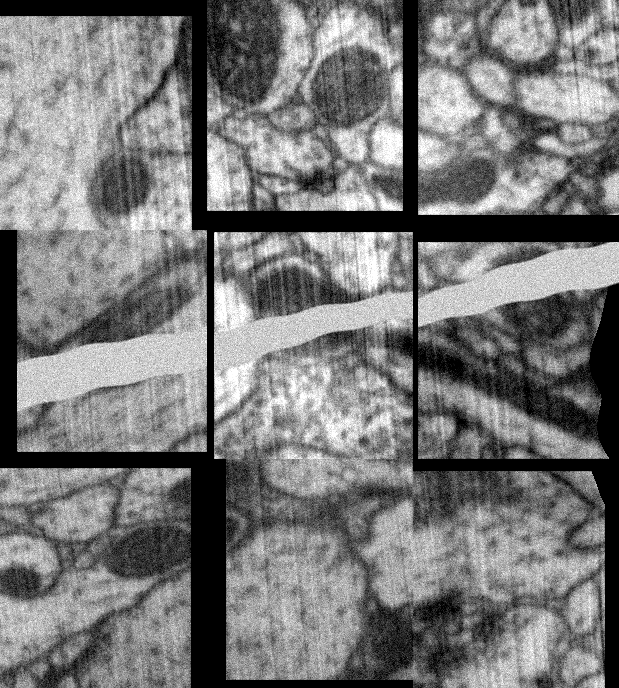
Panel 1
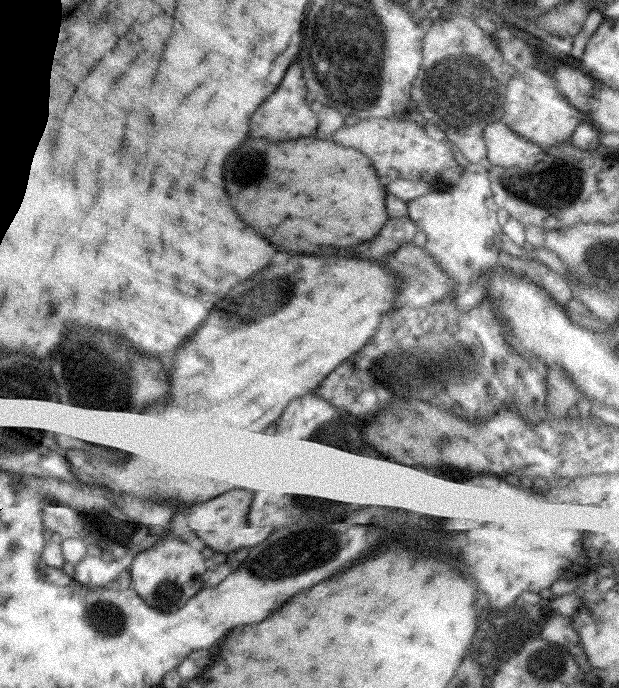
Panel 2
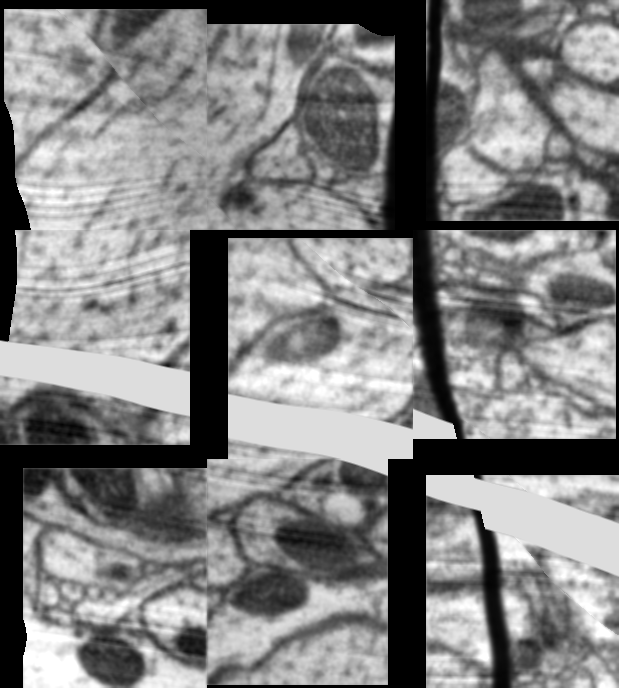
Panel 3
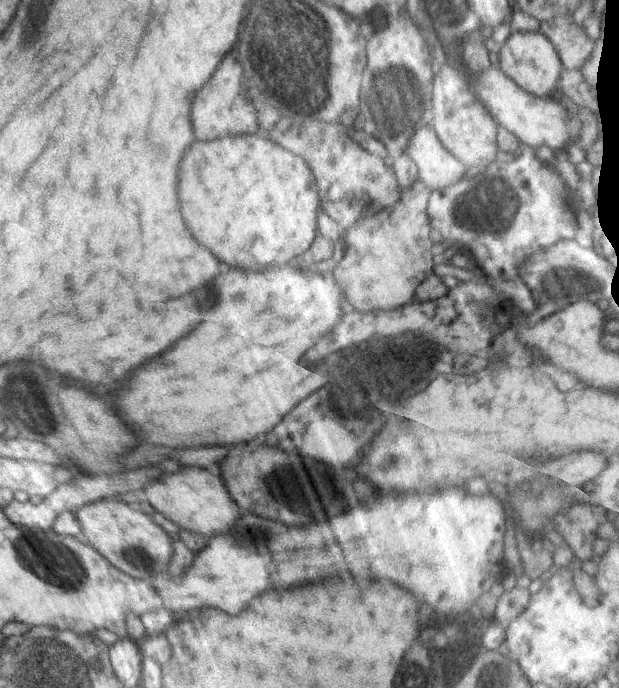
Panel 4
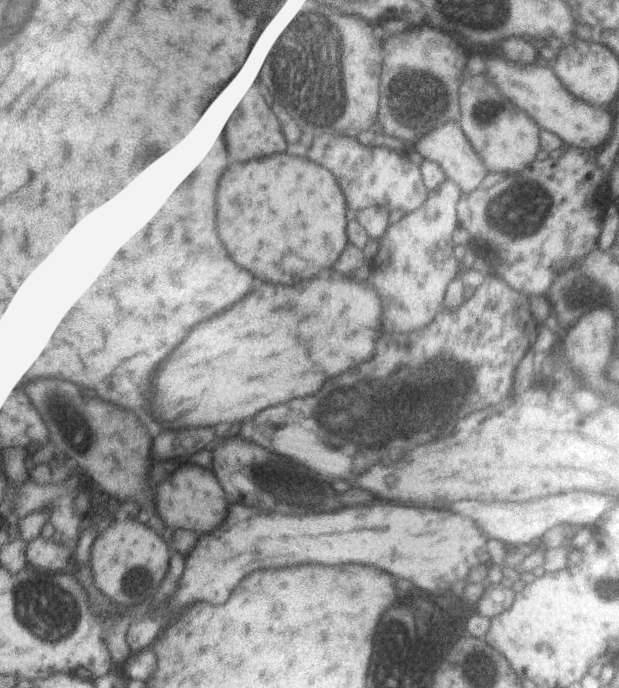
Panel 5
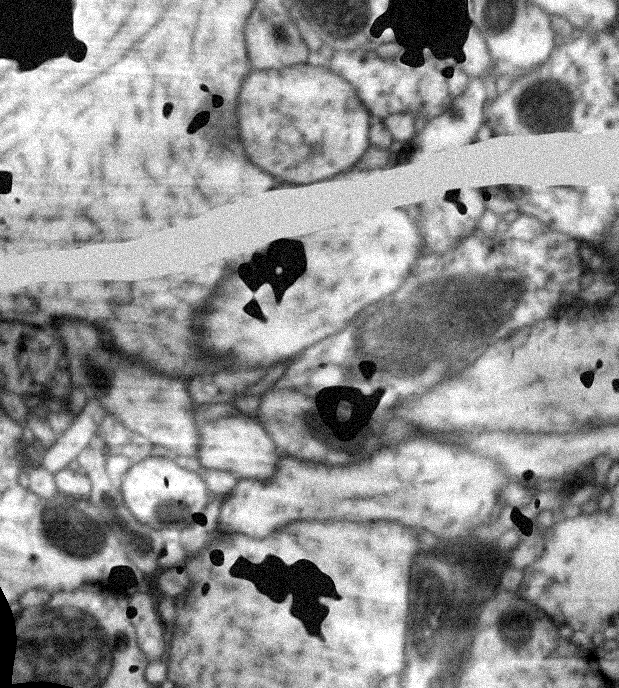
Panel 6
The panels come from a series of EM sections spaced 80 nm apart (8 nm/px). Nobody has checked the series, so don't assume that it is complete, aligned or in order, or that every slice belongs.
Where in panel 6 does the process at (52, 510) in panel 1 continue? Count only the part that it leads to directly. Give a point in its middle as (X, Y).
(239, 444)

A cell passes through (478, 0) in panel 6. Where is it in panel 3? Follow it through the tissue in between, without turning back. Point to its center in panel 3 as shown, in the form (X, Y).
(509, 127)

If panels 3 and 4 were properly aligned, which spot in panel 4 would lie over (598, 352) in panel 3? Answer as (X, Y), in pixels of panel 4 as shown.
(582, 334)

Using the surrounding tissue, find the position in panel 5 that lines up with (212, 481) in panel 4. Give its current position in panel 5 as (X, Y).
(201, 466)

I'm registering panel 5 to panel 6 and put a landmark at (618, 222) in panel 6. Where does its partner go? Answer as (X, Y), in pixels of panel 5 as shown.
(578, 279)

